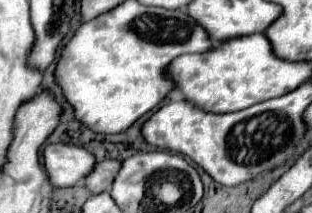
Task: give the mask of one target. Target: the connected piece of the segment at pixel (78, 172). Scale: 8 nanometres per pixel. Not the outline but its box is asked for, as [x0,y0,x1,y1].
[44,145,96,187]

